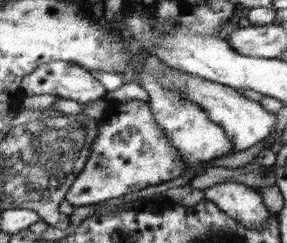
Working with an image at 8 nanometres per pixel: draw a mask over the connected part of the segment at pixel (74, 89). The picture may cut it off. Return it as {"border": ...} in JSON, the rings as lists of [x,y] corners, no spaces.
{"border":[[[53,61],[38,66],[32,73],[22,78],[18,87],[22,95],[58,95],[60,98],[77,101],[85,104],[96,99],[104,99],[107,94],[106,88],[96,80],[88,70],[78,64],[67,61]]]}

